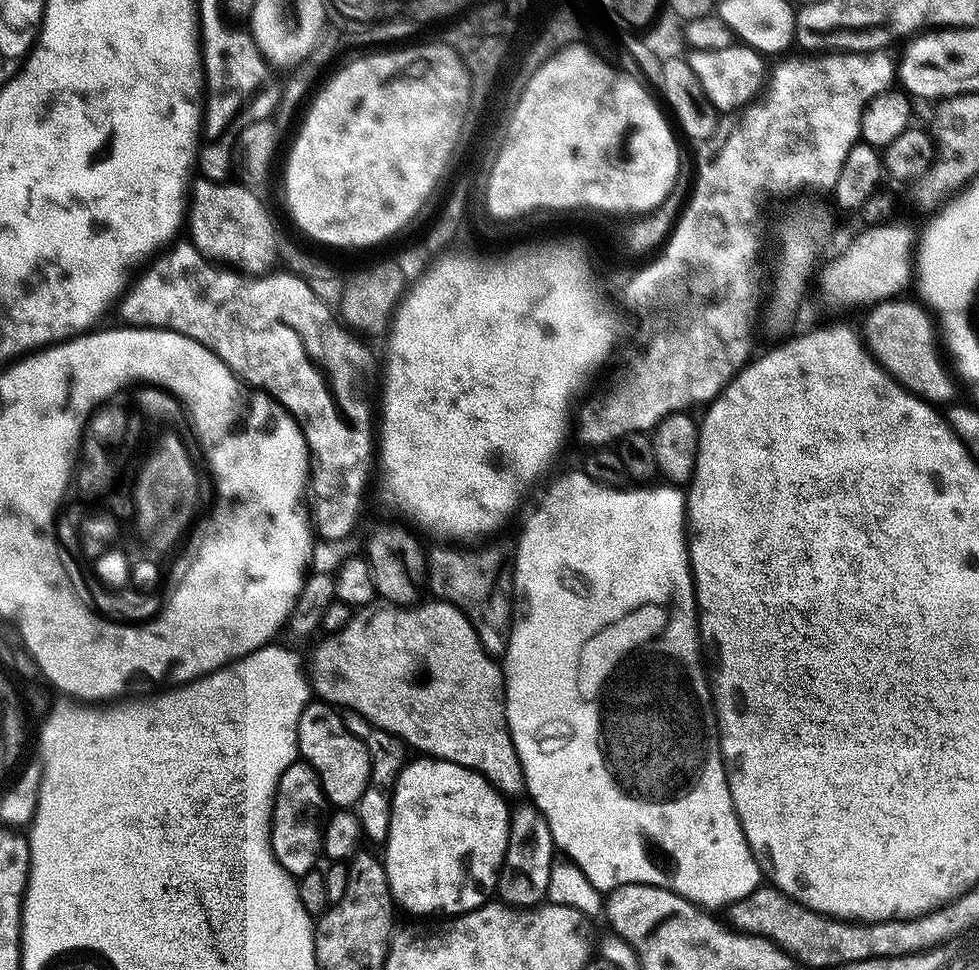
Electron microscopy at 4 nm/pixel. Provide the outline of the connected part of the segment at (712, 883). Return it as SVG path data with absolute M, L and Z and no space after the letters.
M576 470L569 476L561 478L560 482L551 490L544 506L535 514L532 522L525 528L520 538L520 545L516 548L516 564L514 560L514 619L512 622L512 633L508 643L508 651L502 657L502 671L504 674L504 705L506 706L506 718L508 729L514 742L514 750L520 759L520 765L524 771L524 787L530 797L531 803L546 818L550 826L552 843L557 849L565 852L567 859L576 864L586 878L596 889L607 894L613 888L623 884L653 884L659 888L670 890L690 903L704 910L723 909L736 900L746 898L753 890L761 887L762 873L750 846L744 837L742 826L736 817L734 802L730 798L730 786L728 775L724 769L724 759L720 753L720 730L716 726L716 710L712 707L712 693L710 691L710 680L706 675L706 668L700 665L702 660L702 641L698 631L698 609L696 607L696 591L692 585L692 566L688 562L688 541L686 539L686 496L679 487L663 486L664 488L652 488L656 486L628 486L625 492L616 486L605 486L594 482L583 470Z

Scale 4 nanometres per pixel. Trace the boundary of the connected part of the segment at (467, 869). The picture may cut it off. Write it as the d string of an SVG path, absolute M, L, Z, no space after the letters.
M435 758L416 759L404 765L404 769L398 774L394 787L391 789L392 813L390 814L390 830L388 831L388 839L383 845L383 848L385 848L384 852L382 851L382 863L388 875L388 885L392 891L393 901L399 907L401 904L408 912L417 912L420 918L432 918L437 914L443 914L445 917L451 918L459 916L462 912L472 912L474 909L481 908L484 904L489 903L491 896L488 895L491 892L493 895L497 891L500 870L504 866L506 842L508 841L509 801L480 772L470 770L466 766L458 766L449 760L437 760Z

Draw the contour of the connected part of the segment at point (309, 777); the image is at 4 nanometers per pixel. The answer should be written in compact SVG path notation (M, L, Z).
M303 762L290 765L286 770L286 774L282 774L282 778L276 787L276 801L272 807L272 849L281 866L294 878L305 876L307 872L313 871L319 865L316 863L322 860L324 825L329 808L330 805L327 798L324 797L324 791L316 771Z

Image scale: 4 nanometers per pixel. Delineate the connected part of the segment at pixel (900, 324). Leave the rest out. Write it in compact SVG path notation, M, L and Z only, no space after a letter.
M902 299L881 300L867 309L862 344L868 355L907 392L927 400L933 406L940 406L943 400L951 401L953 397L950 380L936 354L936 344L932 341L933 323L927 322L925 313L918 306L917 309Z

